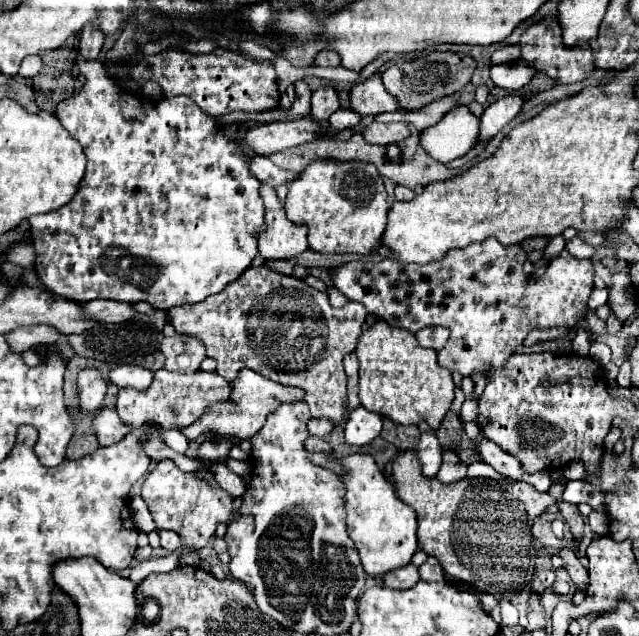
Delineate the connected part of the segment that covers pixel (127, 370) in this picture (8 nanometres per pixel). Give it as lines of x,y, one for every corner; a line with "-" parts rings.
134,364
116,366
108,374
108,382
112,382
118,388
130,386
136,390
146,390
152,380
154,380
154,374
150,370
146,370
142,366
134,366

